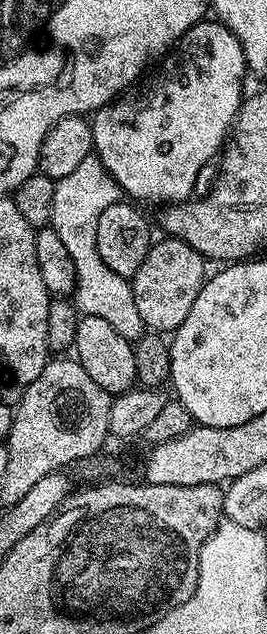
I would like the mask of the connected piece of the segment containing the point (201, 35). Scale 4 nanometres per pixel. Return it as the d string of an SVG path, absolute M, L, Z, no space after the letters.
M202 19L182 35L168 56L148 76L92 114L95 156L103 163L105 172L113 178L113 182L121 188L122 194L141 203L145 197L145 185L155 184L157 177L199 176L201 168L213 156L214 160L227 144L237 112L241 109L241 80L244 77L247 77L247 66L239 39L220 21Z

